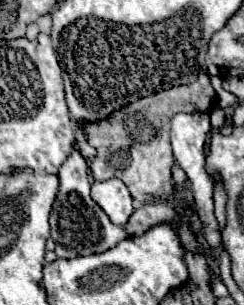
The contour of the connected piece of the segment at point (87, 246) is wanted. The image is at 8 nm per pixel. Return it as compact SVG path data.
M72 150L70 158L60 166L58 172L60 190L50 214L52 240L56 244L54 252L58 258L76 258L76 256L104 252L128 236L124 228L112 224L104 214L104 210L90 198L90 182L86 170L88 170L86 160L80 156L78 150Z

